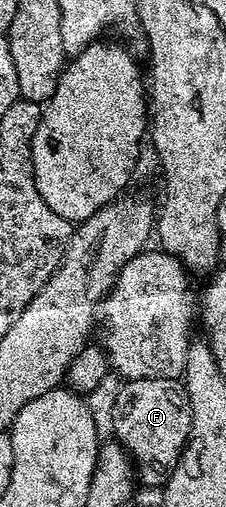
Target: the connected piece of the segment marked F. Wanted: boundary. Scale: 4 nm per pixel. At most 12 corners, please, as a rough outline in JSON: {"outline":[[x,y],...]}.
{"outline":[[178,380],[122,382],[112,434],[144,486],[177,468],[193,410]]}

